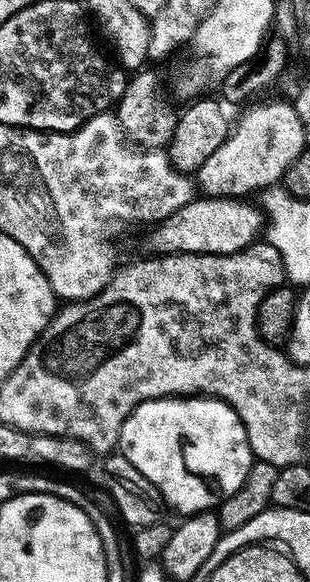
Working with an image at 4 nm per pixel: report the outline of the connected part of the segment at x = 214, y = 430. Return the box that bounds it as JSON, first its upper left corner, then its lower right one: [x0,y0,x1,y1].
[117,395,256,518]

